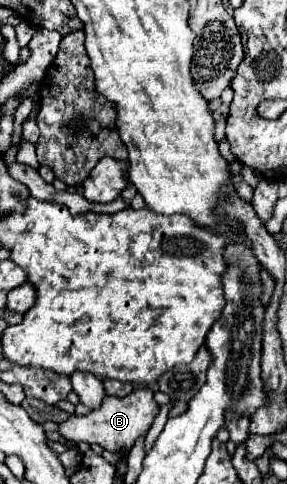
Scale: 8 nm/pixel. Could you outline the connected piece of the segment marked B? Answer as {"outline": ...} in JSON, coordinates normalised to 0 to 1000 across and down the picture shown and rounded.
{"outline":[[[470,802],[449,818],[408,822],[408,818],[366,818],[345,847],[310,851],[303,860],[247,860],[220,876],[206,876],[206,893],[254,913],[310,913],[310,917],[352,917],[380,934],[449,934],[477,905],[505,901],[526,884],[540,860],[554,855],[554,835],[533,826],[526,802]]]}

